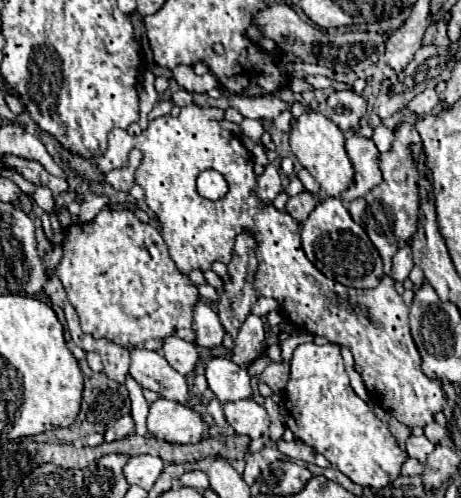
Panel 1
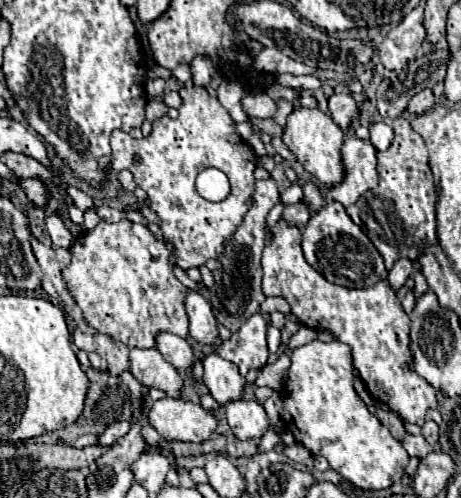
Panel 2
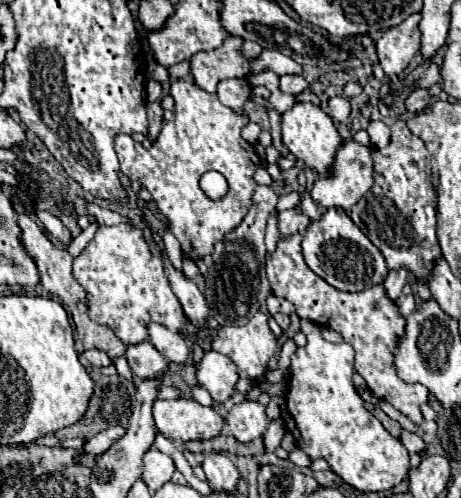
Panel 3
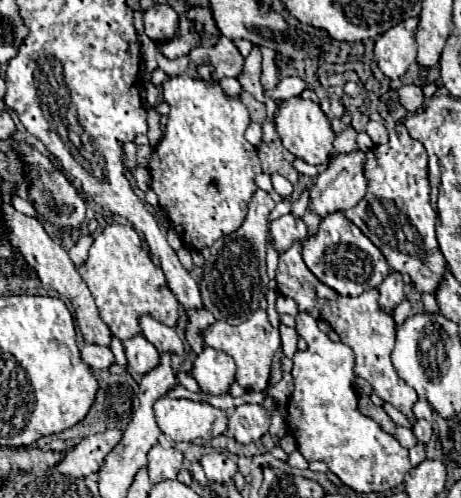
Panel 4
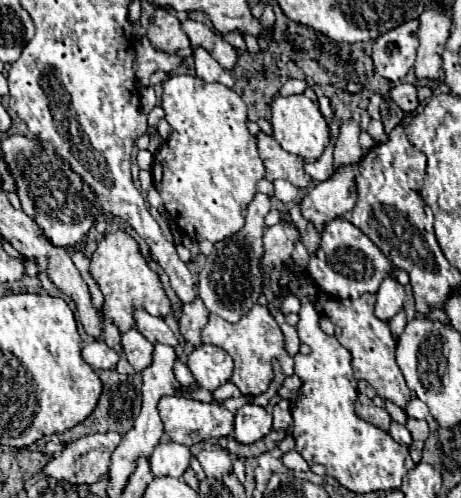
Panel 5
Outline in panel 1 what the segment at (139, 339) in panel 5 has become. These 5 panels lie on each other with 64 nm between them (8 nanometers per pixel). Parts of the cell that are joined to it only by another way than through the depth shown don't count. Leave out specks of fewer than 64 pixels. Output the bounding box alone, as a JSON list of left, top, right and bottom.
[130,350,188,404]

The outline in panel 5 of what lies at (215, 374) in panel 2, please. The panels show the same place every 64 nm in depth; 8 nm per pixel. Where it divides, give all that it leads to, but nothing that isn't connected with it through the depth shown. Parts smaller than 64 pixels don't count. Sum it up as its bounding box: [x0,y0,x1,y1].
[188,344,234,392]

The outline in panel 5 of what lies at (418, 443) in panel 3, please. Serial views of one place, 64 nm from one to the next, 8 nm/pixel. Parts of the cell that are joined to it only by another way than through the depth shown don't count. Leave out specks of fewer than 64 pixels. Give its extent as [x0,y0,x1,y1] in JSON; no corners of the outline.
[388,422,412,446]

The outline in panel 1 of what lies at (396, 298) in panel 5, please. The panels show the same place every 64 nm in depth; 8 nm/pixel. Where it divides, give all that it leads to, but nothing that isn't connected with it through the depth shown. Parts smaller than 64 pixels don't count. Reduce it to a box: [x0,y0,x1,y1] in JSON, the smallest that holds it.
[392,242,412,282]

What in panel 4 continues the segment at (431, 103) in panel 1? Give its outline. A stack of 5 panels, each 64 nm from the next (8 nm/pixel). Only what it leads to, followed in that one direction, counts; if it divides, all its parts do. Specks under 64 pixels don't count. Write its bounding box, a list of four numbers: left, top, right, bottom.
[398,86,424,112]

